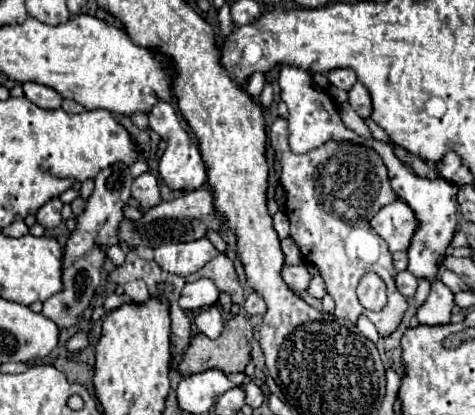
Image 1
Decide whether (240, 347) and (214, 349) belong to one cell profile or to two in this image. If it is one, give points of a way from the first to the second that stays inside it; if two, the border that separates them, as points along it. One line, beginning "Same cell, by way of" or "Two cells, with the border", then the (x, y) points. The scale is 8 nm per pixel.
Same cell, by way of (228, 353)

